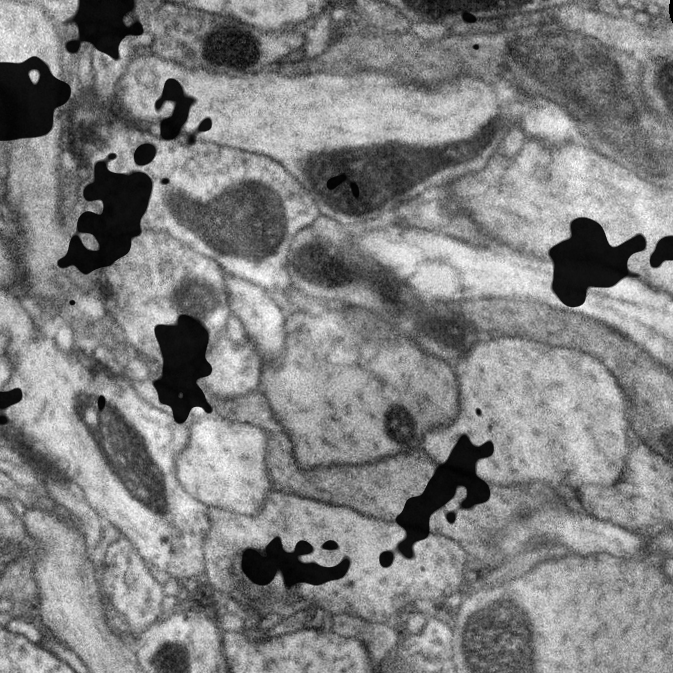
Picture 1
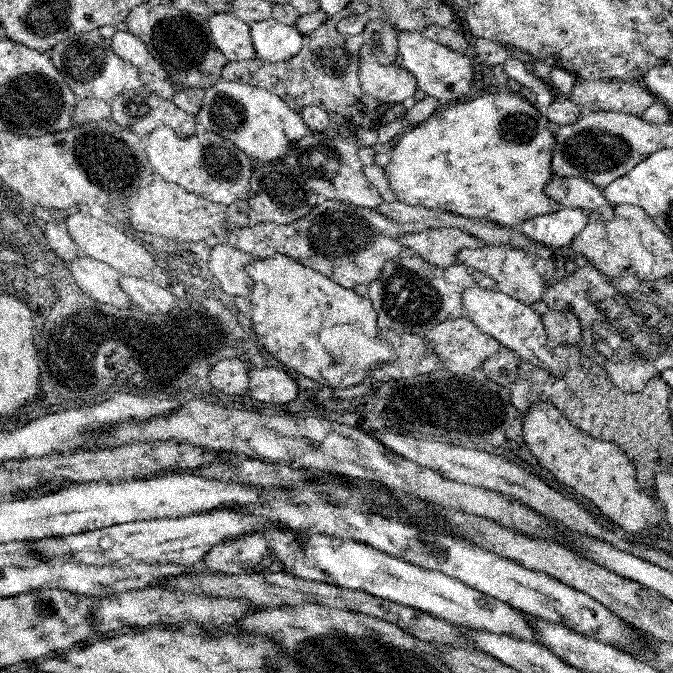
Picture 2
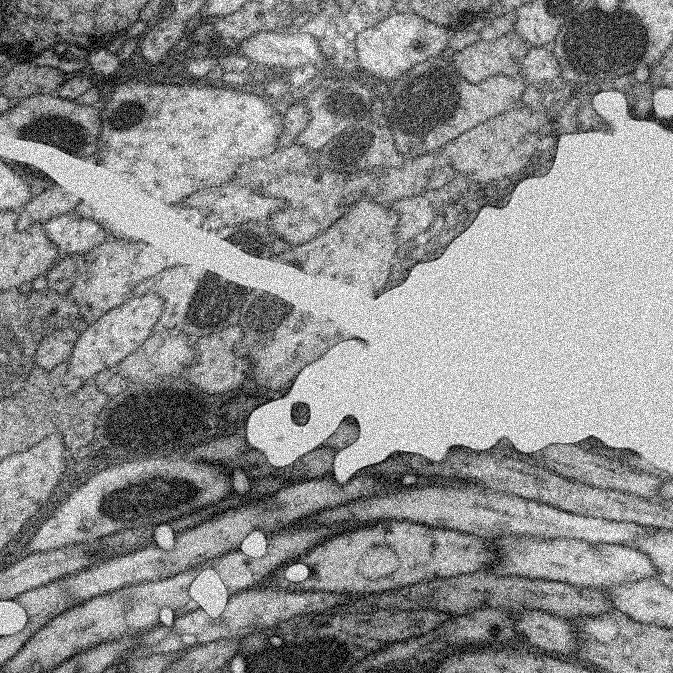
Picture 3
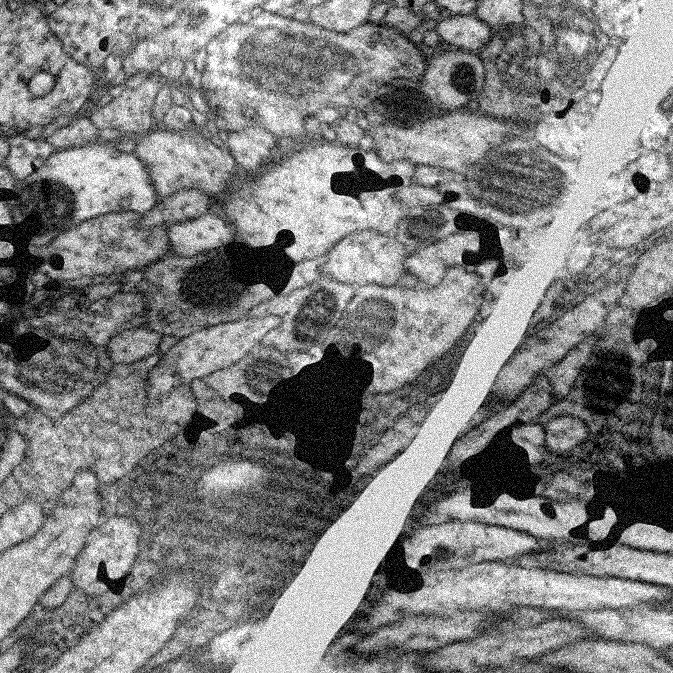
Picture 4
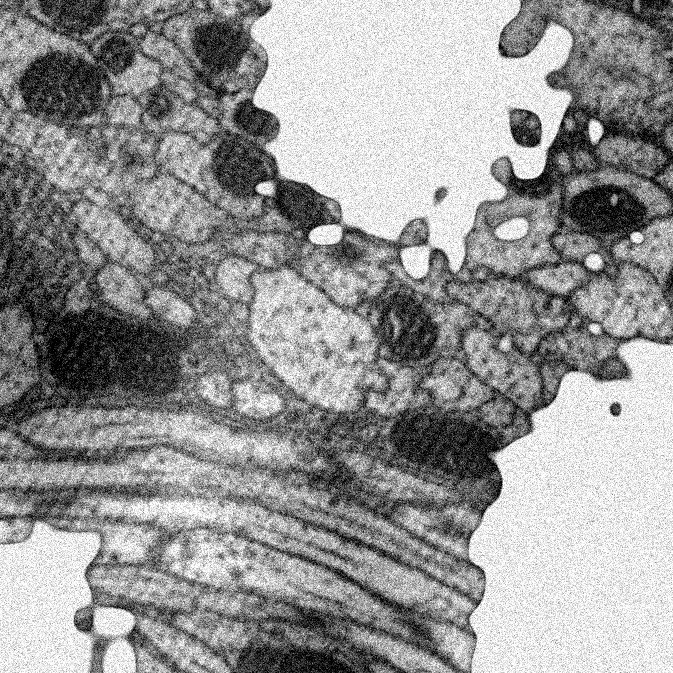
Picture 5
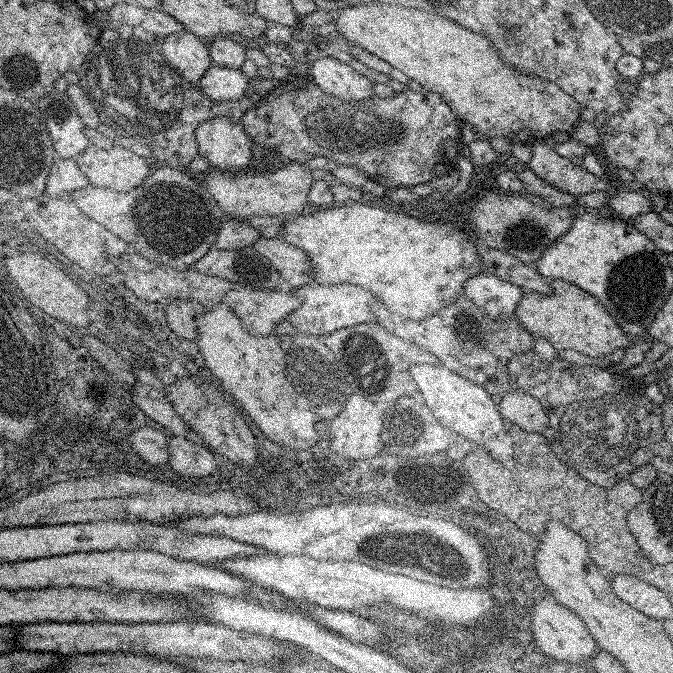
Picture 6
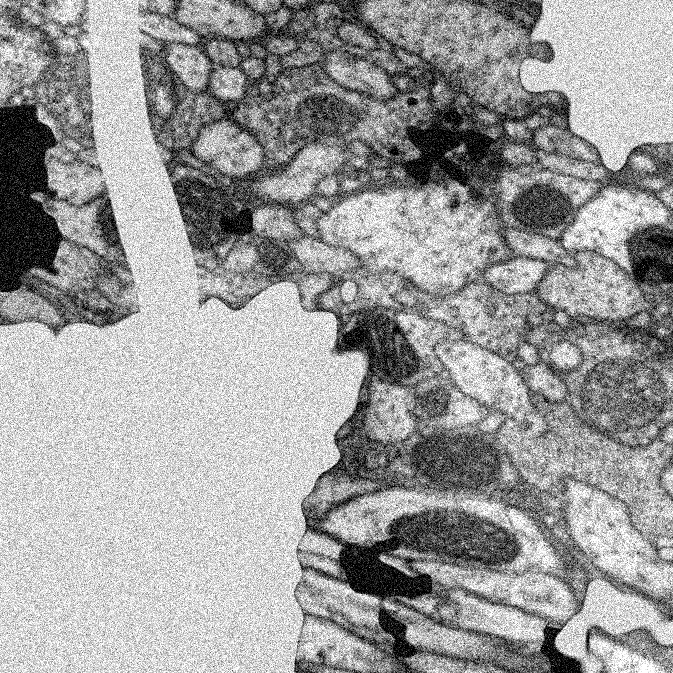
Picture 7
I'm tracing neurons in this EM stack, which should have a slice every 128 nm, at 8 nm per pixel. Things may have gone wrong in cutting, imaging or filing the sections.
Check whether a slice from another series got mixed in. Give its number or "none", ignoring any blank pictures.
1

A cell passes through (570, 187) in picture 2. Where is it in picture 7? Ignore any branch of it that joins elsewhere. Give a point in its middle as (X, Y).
(524, 244)

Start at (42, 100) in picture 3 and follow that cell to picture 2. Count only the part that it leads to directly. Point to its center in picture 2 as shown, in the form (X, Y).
(603, 146)

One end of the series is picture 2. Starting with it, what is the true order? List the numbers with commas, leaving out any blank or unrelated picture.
2, 5, 3, 7, 6, 4

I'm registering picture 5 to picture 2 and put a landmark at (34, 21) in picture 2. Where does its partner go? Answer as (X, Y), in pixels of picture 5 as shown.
(77, 9)

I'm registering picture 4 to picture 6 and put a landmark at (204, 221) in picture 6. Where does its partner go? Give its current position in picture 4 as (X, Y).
(466, 178)

